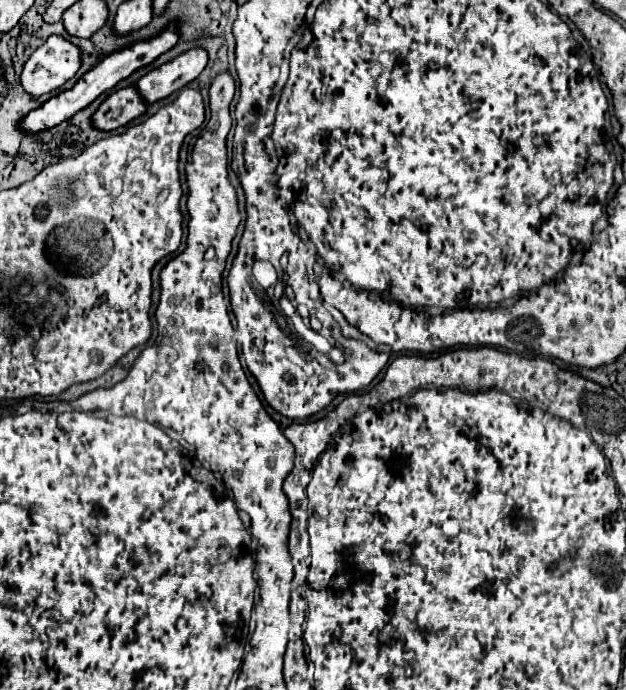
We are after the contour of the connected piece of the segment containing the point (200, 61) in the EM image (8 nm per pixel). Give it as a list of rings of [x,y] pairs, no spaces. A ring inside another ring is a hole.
[[[190,49],[178,55],[174,61],[168,61],[162,67],[146,73],[142,79],[138,79],[136,89],[144,103],[156,103],[194,81],[202,73],[206,63],[208,55],[204,49]]]

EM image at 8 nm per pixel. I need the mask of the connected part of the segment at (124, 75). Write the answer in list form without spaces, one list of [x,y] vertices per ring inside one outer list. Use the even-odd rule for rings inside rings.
[[[160,33],[160,37],[154,37],[154,39],[150,39],[150,41],[140,41],[140,43],[132,45],[132,47],[126,47],[126,49],[122,49],[122,51],[116,51],[116,53],[104,57],[102,61],[98,61],[98,65],[94,65],[90,71],[86,71],[86,73],[78,79],[78,83],[76,83],[72,89],[60,91],[58,95],[50,97],[46,103],[42,103],[38,109],[34,109],[34,111],[30,111],[28,115],[24,115],[24,119],[20,121],[20,127],[18,127],[18,129],[20,129],[22,133],[34,135],[34,133],[40,133],[40,131],[46,131],[46,129],[56,127],[58,123],[70,119],[70,117],[72,117],[74,113],[78,113],[80,109],[88,107],[88,105],[90,105],[96,97],[100,97],[104,91],[110,91],[114,85],[118,85],[118,81],[128,79],[134,71],[138,71],[140,67],[150,65],[156,57],[160,57],[160,55],[166,53],[166,51],[168,51],[168,47],[166,47],[166,43],[162,43],[162,33]]]

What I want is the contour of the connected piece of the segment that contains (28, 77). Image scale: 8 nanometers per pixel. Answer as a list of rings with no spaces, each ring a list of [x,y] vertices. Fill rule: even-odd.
[[[50,35],[24,63],[20,83],[28,95],[40,97],[60,89],[78,69],[80,49],[64,37]]]

